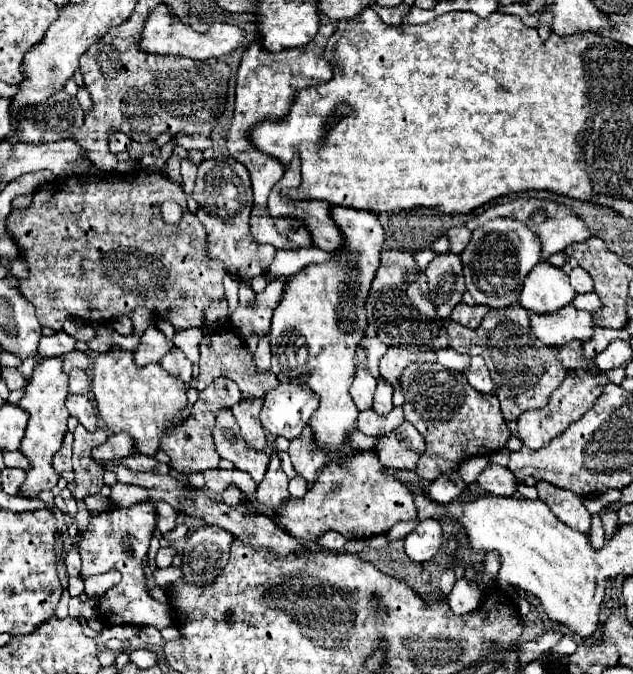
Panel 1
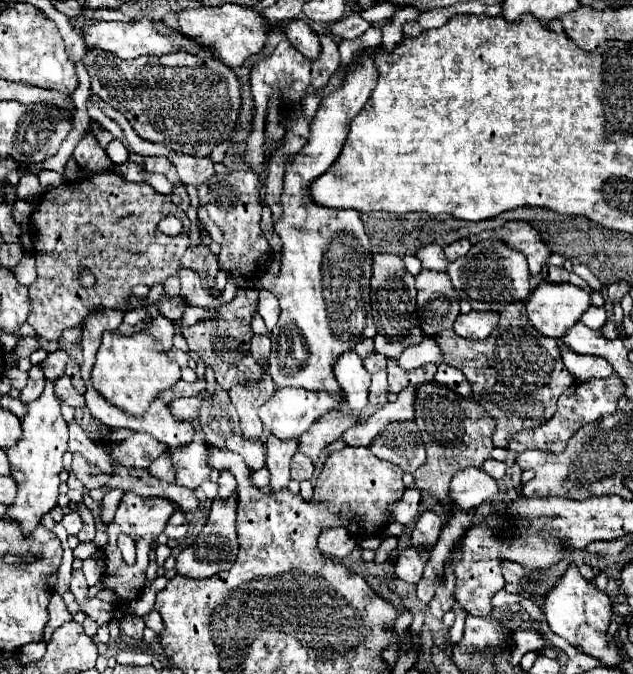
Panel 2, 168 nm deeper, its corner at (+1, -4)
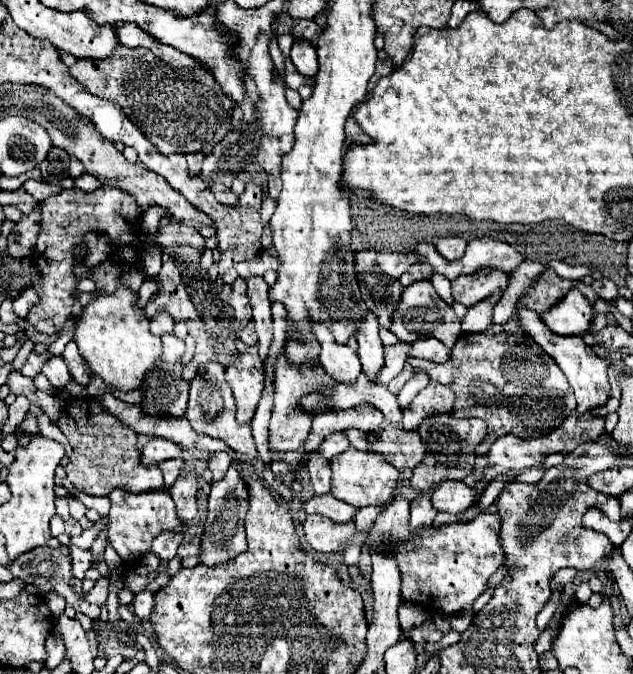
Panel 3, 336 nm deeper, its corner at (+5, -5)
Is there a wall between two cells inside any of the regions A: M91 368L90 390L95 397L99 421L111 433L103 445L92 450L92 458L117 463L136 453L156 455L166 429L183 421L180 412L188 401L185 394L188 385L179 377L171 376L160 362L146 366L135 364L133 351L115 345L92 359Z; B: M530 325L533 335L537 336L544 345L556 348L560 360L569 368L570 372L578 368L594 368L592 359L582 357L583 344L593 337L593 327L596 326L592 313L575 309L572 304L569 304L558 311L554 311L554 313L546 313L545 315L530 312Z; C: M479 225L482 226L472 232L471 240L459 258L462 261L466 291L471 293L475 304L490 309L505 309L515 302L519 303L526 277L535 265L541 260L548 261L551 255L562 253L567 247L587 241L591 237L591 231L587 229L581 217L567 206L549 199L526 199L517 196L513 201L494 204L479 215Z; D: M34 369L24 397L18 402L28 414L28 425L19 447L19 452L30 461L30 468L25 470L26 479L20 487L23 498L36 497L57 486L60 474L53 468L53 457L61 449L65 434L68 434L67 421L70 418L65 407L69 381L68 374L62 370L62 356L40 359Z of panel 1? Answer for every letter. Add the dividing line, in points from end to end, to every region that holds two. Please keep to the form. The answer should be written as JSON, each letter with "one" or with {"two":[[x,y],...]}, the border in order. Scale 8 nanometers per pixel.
{"A":{"two":[[111,433],[124,431],[133,441],[137,452]]},"B":{"two":[[582,344],[578,340],[572,340],[555,347]]},"C":{"two":[[482,225],[490,218],[497,216],[516,218],[540,241],[540,257],[542,259]]},"D":"one"}

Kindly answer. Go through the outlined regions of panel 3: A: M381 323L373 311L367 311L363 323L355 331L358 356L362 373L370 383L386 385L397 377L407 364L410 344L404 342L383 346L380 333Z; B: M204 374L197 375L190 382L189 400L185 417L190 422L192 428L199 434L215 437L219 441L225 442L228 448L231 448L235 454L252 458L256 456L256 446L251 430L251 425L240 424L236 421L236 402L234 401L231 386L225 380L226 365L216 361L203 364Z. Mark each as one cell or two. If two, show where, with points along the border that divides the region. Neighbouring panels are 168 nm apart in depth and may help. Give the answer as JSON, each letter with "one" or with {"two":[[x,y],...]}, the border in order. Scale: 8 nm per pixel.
{"A":{"two":[[383,346],[383,364],[374,379],[375,382]]},"B":"one"}

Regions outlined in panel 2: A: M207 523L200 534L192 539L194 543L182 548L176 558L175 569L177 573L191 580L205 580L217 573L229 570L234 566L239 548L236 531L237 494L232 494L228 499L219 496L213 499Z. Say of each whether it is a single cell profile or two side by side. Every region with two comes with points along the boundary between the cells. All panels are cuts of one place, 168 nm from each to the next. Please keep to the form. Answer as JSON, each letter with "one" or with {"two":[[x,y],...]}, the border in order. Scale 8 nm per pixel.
{"A":"one"}

